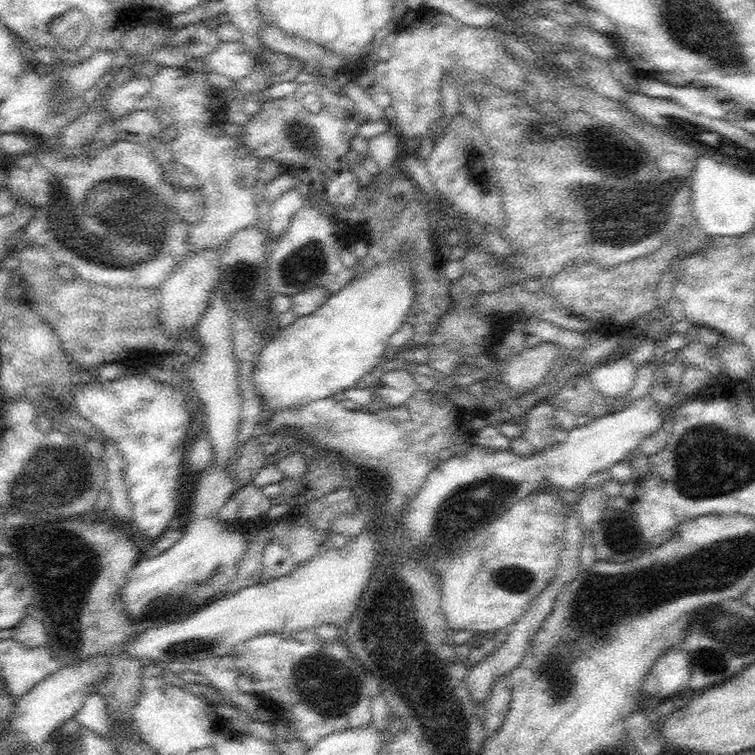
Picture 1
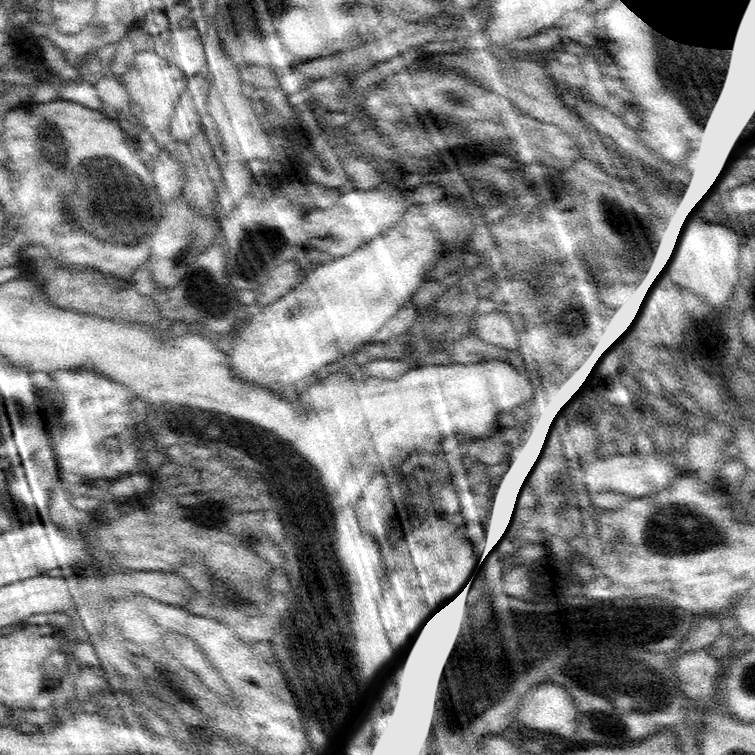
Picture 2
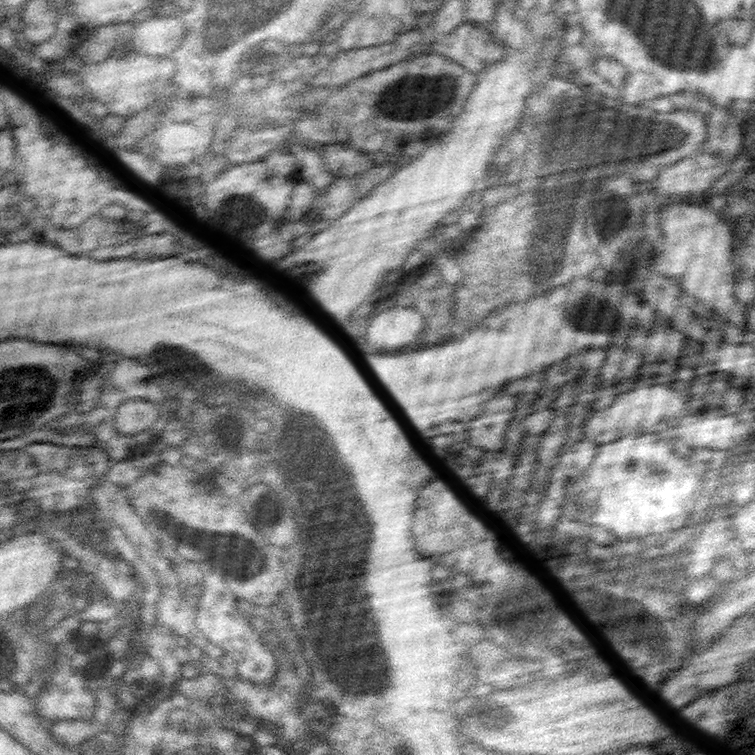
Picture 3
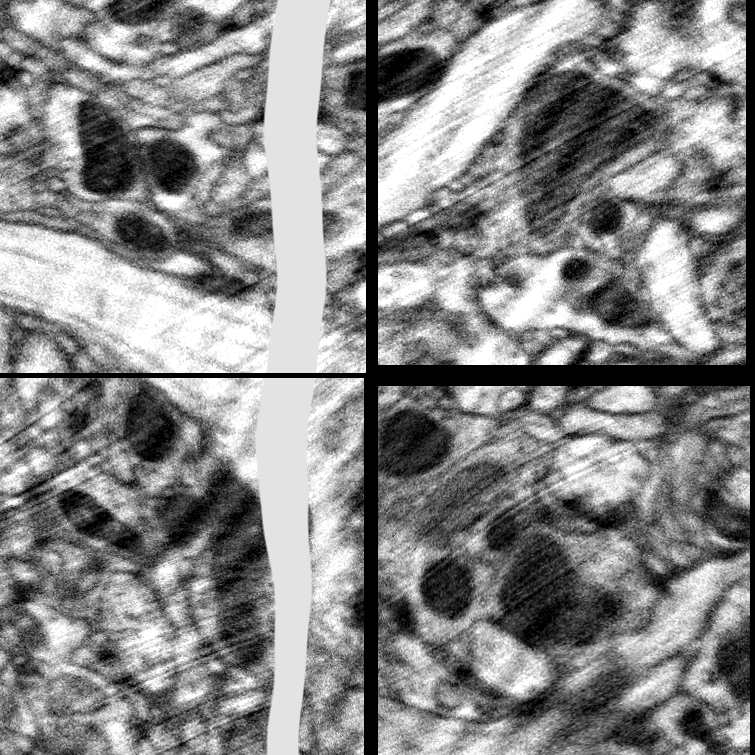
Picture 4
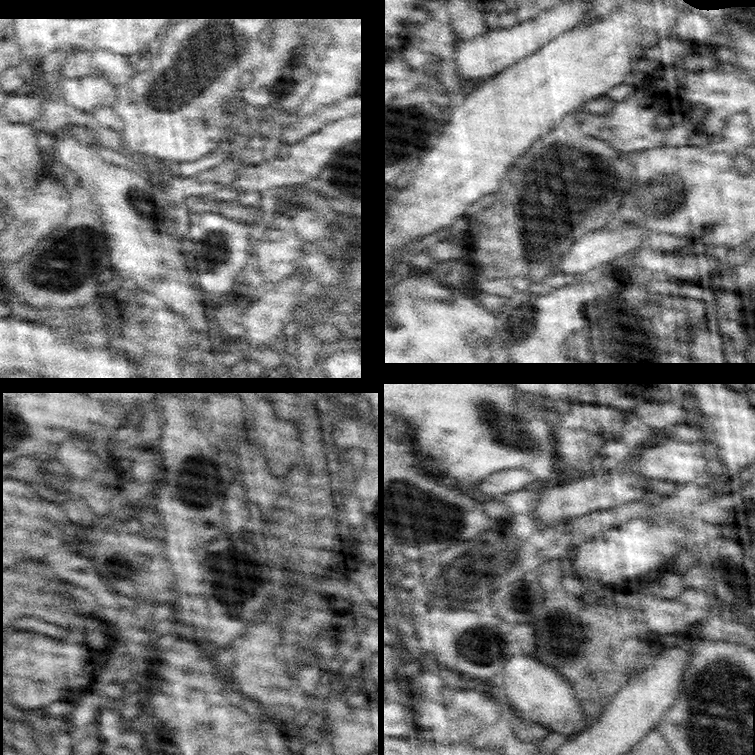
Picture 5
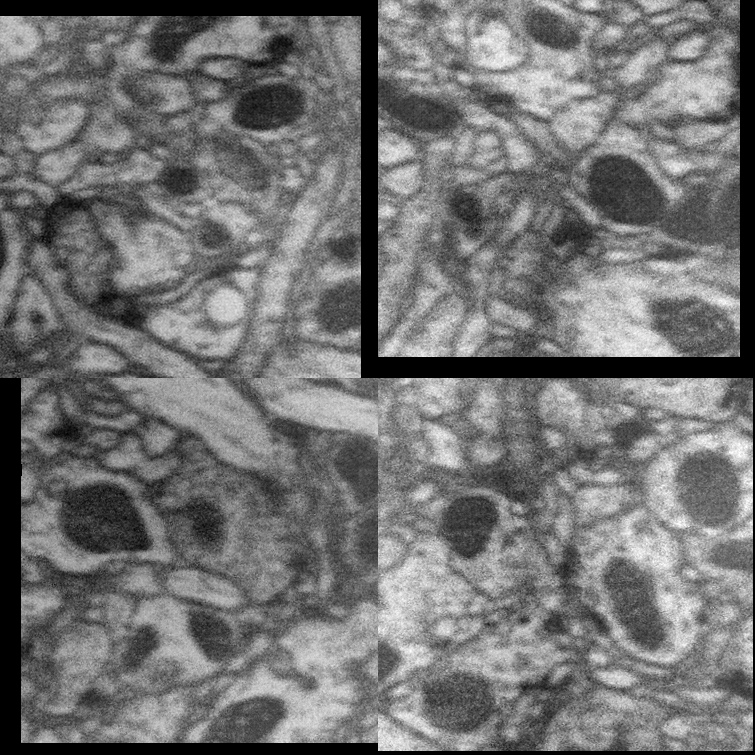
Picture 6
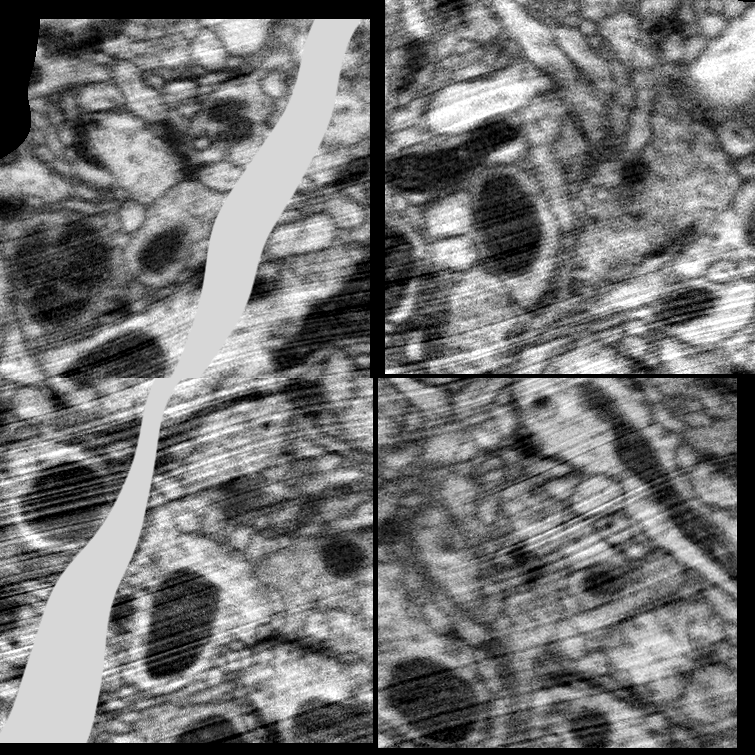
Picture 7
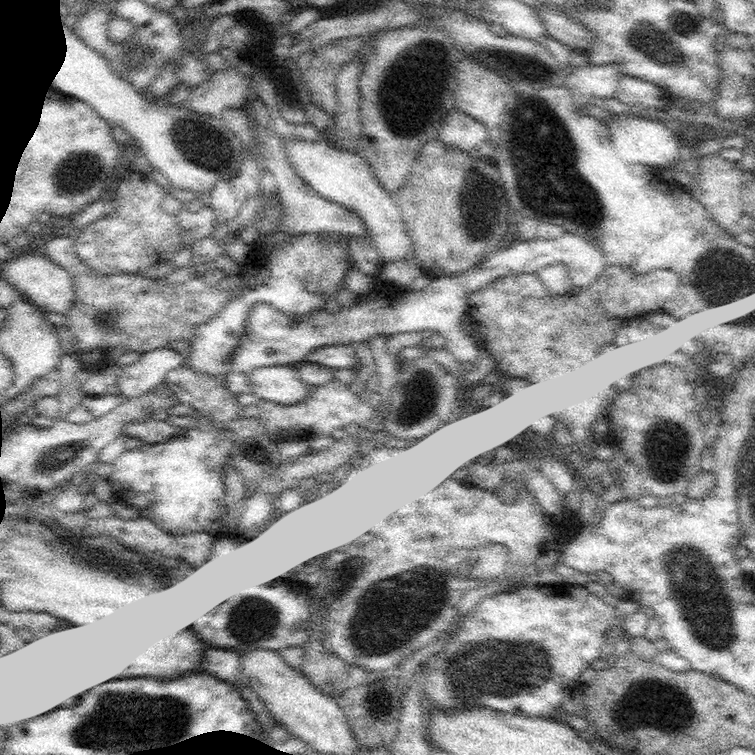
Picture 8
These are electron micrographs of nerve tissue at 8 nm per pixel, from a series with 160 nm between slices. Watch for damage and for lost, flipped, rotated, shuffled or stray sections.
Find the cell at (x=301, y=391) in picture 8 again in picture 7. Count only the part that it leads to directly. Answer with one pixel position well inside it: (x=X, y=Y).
(x=594, y=497)

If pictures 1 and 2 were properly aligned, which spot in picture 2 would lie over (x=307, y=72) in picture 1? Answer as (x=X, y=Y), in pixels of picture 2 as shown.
(x=266, y=81)

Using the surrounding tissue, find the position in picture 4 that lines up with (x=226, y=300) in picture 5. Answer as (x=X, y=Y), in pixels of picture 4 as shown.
(x=188, y=210)

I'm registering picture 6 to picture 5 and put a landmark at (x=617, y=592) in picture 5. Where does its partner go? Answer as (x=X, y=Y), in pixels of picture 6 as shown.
(x=83, y=167)

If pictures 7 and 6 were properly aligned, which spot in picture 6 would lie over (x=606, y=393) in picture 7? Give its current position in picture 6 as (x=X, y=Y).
(x=227, y=717)

